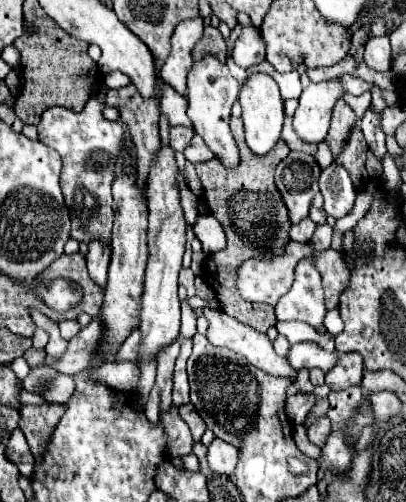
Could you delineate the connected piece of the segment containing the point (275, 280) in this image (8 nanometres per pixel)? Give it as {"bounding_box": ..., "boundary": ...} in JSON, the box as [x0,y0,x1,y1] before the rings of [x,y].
{"bounding_box":[236,242,314,306],"boundary":[[[290,242],[286,246],[286,254],[282,254],[282,256],[274,256],[274,258],[266,258],[266,260],[246,260],[246,262],[242,262],[238,266],[238,272],[236,272],[236,288],[238,288],[238,294],[244,300],[250,300],[250,302],[264,302],[264,304],[276,306],[278,298],[282,298],[290,290],[290,286],[292,286],[296,264],[302,258],[312,256],[312,254],[314,254],[314,250],[308,244]]]}

